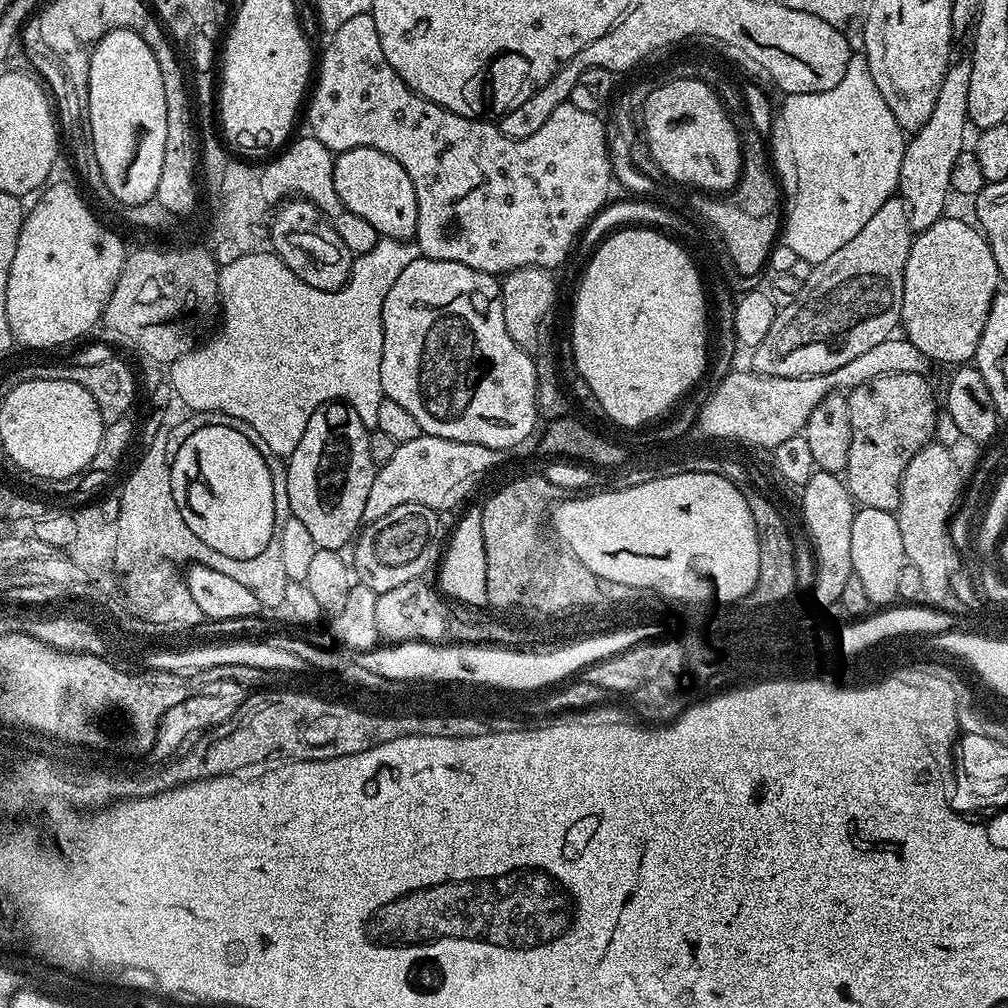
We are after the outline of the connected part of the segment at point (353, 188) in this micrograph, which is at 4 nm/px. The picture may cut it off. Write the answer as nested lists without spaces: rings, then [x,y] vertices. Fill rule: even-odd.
[[[351,148],[339,153],[333,159],[334,166],[334,190],[338,190],[338,198],[346,202],[346,210],[354,210],[358,218],[366,218],[370,226],[379,232],[381,237],[390,240],[411,241],[416,235],[416,223],[418,222],[418,202],[414,194],[414,186],[394,162],[382,150],[373,148]]]

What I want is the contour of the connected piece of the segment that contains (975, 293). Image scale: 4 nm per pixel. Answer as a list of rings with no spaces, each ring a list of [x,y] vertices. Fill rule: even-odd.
[[[944,216],[924,232],[915,233],[910,246],[900,315],[903,335],[937,365],[967,365],[978,350],[1000,283],[994,254],[979,227]]]

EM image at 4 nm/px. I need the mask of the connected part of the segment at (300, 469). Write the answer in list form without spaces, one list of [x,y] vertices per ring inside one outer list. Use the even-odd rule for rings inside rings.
[[[330,400],[326,404],[320,404],[318,410],[310,414],[310,422],[306,422],[306,434],[302,434],[302,442],[298,442],[298,446],[294,446],[294,454],[287,457],[288,510],[298,518],[298,522],[306,525],[317,548],[335,552],[344,550],[344,547],[347,549],[365,523],[363,511],[366,498],[369,497],[371,483],[374,482],[378,469],[378,465],[370,458],[369,435],[369,429],[365,428],[362,418],[358,418],[349,404]]]

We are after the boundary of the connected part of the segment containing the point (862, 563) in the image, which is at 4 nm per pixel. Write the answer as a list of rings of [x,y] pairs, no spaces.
[[[860,508],[854,518],[854,526],[850,526],[850,562],[852,574],[857,575],[866,590],[866,596],[872,606],[892,606],[900,595],[900,579],[906,563],[902,546],[902,530],[898,530],[898,522],[893,513],[873,508]]]

